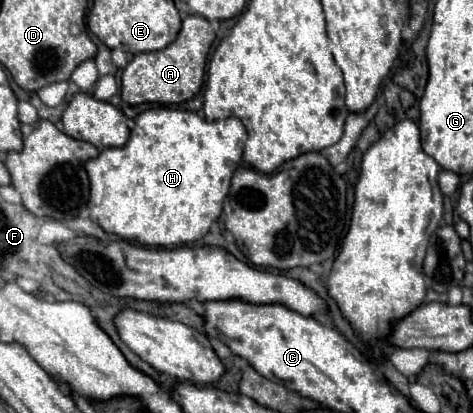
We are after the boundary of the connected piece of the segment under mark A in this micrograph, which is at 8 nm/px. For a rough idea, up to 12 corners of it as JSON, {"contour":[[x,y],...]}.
{"contour":[[186,16],[176,40],[122,72],[128,104],[180,104],[204,82],[216,34]]}

